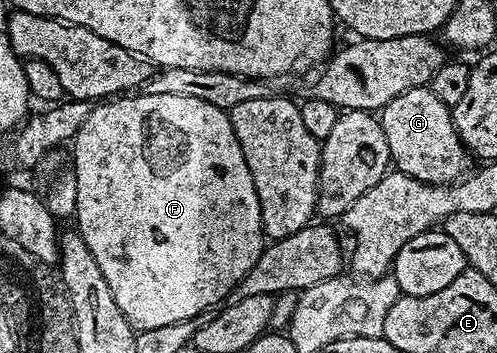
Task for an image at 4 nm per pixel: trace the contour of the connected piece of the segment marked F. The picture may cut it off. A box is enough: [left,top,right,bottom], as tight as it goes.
[73,93,265,332]

